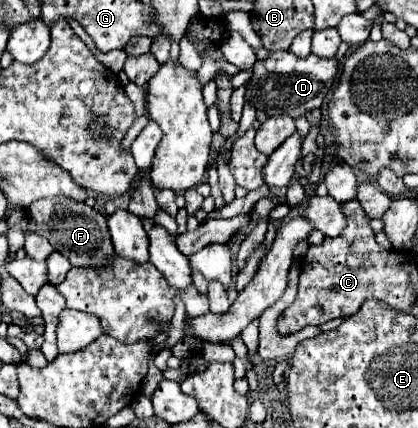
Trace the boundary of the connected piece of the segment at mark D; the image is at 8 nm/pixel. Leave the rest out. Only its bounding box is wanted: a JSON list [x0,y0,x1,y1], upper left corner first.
[244,51,338,133]

